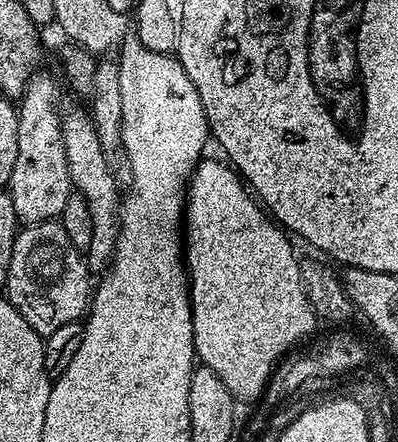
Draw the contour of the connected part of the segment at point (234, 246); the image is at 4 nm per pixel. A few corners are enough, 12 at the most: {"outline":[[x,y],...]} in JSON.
{"outline":[[231,164],[186,190],[194,347],[237,402],[318,324]]}

